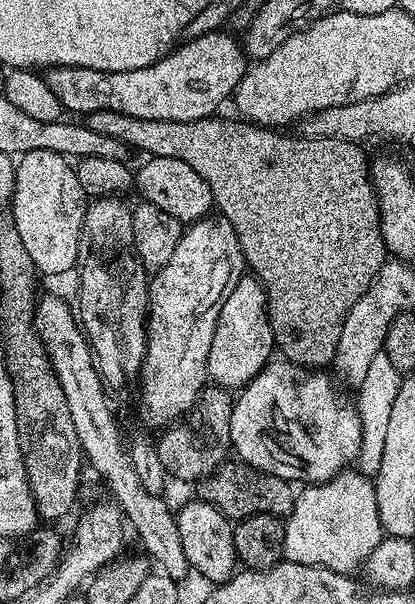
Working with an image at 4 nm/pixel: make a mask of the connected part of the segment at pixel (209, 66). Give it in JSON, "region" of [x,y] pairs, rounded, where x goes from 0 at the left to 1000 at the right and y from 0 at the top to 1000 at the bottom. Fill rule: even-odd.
{"region":[[[530,50],[484,56],[484,63],[441,66],[376,106],[340,116],[255,119],[212,113],[116,113],[108,134],[118,151],[164,187],[282,182],[292,189],[361,199],[494,199],[525,187],[518,184],[528,171],[564,154],[586,124],[600,118],[600,94],[583,71],[554,56],[554,51]]]}

